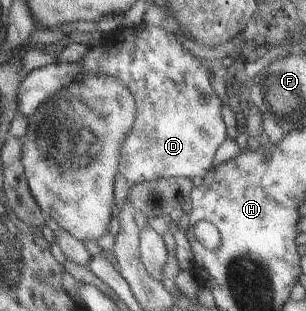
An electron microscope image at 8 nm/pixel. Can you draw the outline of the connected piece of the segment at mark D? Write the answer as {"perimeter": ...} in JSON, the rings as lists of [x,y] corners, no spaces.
{"perimeter":[[[143,21],[137,26],[121,27],[116,32],[106,35],[97,46],[88,47],[81,62],[67,64],[55,60],[54,63],[38,67],[27,73],[17,85],[17,114],[28,117],[43,101],[66,87],[79,75],[93,73],[120,80],[129,89],[134,98],[136,113],[133,124],[126,132],[118,150],[118,173],[132,185],[151,180],[194,176],[203,177],[215,155],[215,151],[227,138],[226,126],[221,116],[222,102],[213,92],[209,78],[211,73],[204,64],[177,42],[175,34],[155,26],[146,26]]]}

